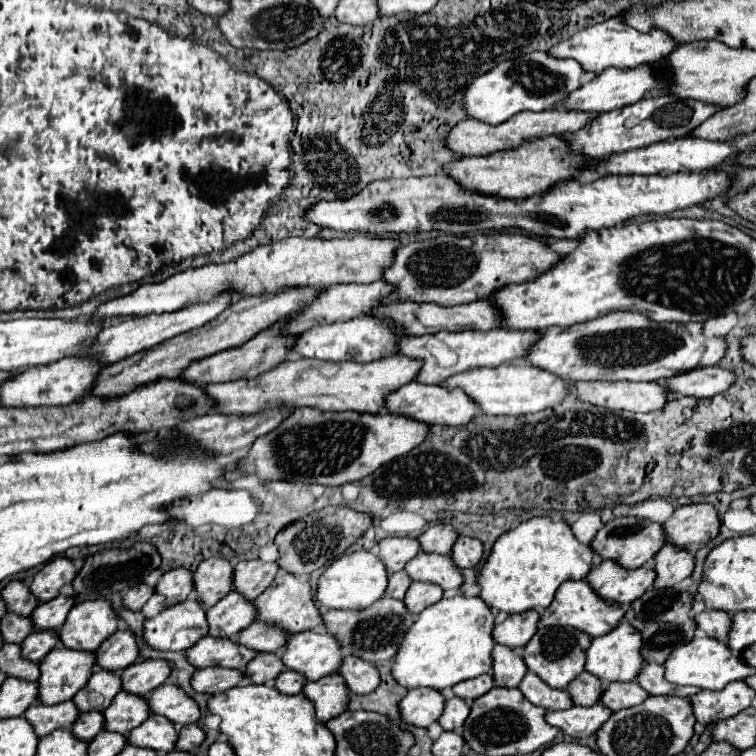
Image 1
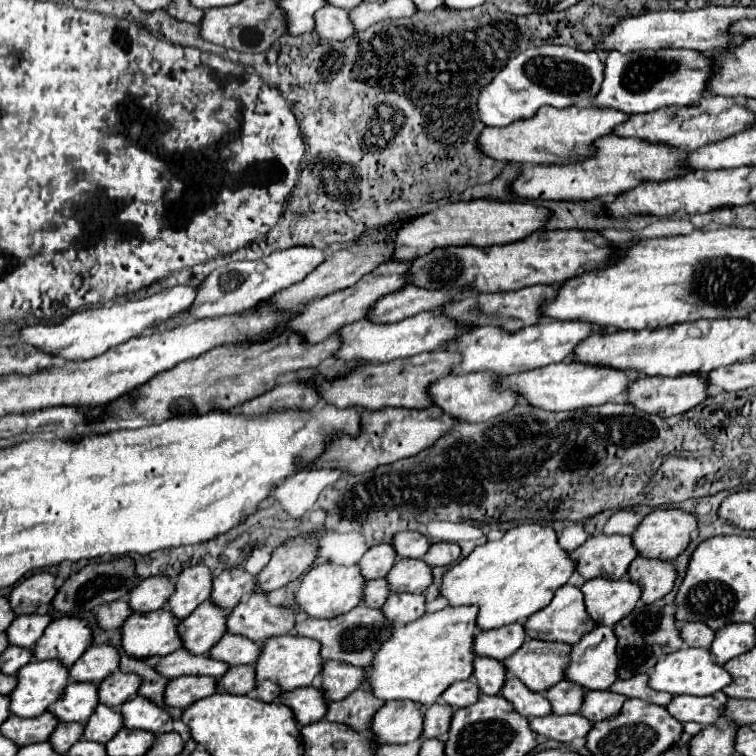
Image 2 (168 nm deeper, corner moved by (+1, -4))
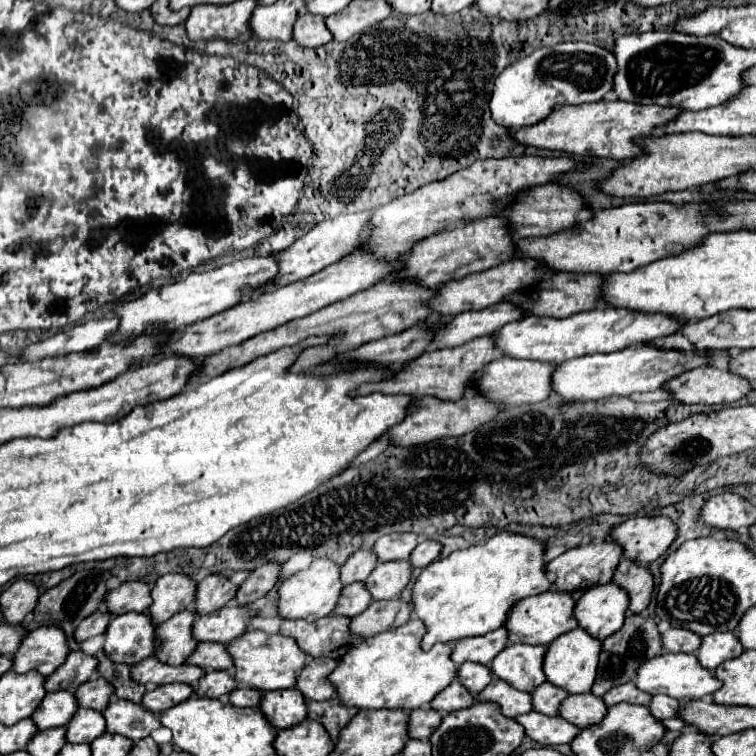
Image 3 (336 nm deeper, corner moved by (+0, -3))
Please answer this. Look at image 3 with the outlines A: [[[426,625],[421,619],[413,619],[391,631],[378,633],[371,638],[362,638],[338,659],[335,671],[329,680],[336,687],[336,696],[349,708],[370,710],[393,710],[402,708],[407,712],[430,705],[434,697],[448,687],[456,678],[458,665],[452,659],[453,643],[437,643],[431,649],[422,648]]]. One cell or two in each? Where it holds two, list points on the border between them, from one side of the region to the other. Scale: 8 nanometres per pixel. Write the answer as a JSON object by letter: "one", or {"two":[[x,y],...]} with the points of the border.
{"A":"one"}

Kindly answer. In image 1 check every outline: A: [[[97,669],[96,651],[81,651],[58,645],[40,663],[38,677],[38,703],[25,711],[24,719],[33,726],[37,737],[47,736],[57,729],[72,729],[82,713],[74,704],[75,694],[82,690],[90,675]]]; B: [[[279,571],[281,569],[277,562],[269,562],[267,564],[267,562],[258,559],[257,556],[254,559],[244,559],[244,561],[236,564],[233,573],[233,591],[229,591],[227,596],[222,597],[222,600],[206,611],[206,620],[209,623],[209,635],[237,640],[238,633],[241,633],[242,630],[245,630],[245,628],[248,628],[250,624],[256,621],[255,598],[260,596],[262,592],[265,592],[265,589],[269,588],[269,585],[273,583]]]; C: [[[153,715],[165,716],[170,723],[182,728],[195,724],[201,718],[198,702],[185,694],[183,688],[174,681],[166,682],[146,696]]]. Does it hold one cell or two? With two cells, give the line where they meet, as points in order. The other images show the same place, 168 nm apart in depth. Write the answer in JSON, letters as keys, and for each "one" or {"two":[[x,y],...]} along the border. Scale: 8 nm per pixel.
{"A":{"two":[[72,699],[54,704],[39,702]]},"B":{"two":[[233,589],[236,589],[247,599],[253,601]]},"C":"one"}

